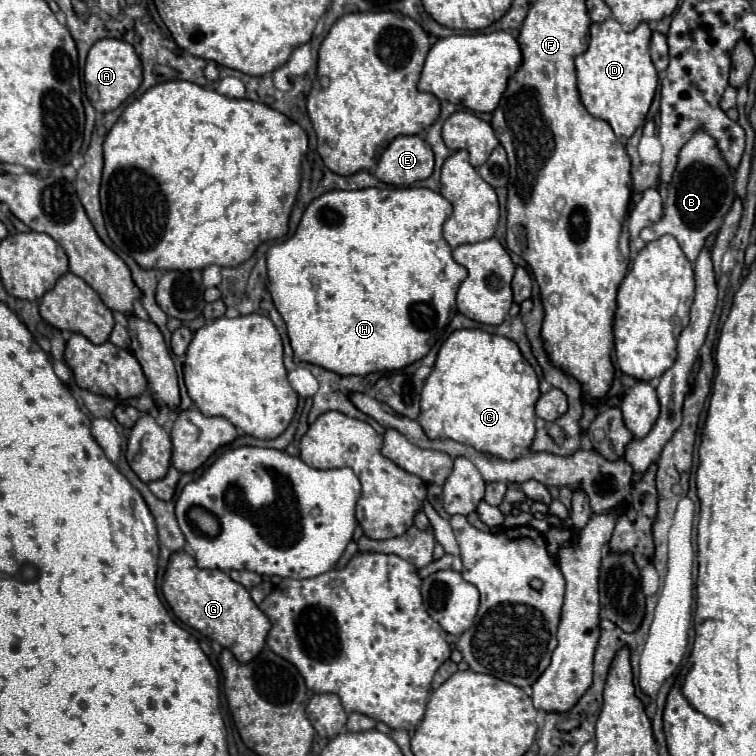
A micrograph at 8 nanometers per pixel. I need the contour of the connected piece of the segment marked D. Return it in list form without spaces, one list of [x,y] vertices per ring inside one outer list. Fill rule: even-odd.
[[[616,19],[592,23],[588,51],[576,57],[582,105],[592,117],[608,121],[618,137],[630,137],[644,123],[658,87],[658,75],[648,51],[650,35],[648,23],[640,23],[632,33],[626,33]]]

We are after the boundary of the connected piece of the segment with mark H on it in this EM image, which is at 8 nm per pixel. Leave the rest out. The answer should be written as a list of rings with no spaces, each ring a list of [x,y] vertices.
[[[372,187],[372,189],[358,189],[358,191],[328,191],[318,199],[314,199],[306,207],[296,233],[282,243],[274,243],[266,255],[268,279],[270,279],[268,289],[278,313],[286,323],[290,345],[294,349],[294,361],[320,365],[340,375],[368,375],[374,371],[396,371],[420,361],[430,351],[430,347],[438,341],[438,337],[444,333],[446,325],[450,323],[456,291],[468,275],[468,271],[452,259],[452,249],[442,239],[442,225],[450,217],[450,213],[452,213],[450,201],[446,201],[440,193],[434,193],[424,187],[394,187],[394,189]]]

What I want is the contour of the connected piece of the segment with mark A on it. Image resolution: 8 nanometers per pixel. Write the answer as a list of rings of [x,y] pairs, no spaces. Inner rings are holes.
[[[100,39],[92,45],[84,69],[86,95],[92,107],[100,113],[120,107],[142,83],[142,63],[134,47],[120,39]]]

